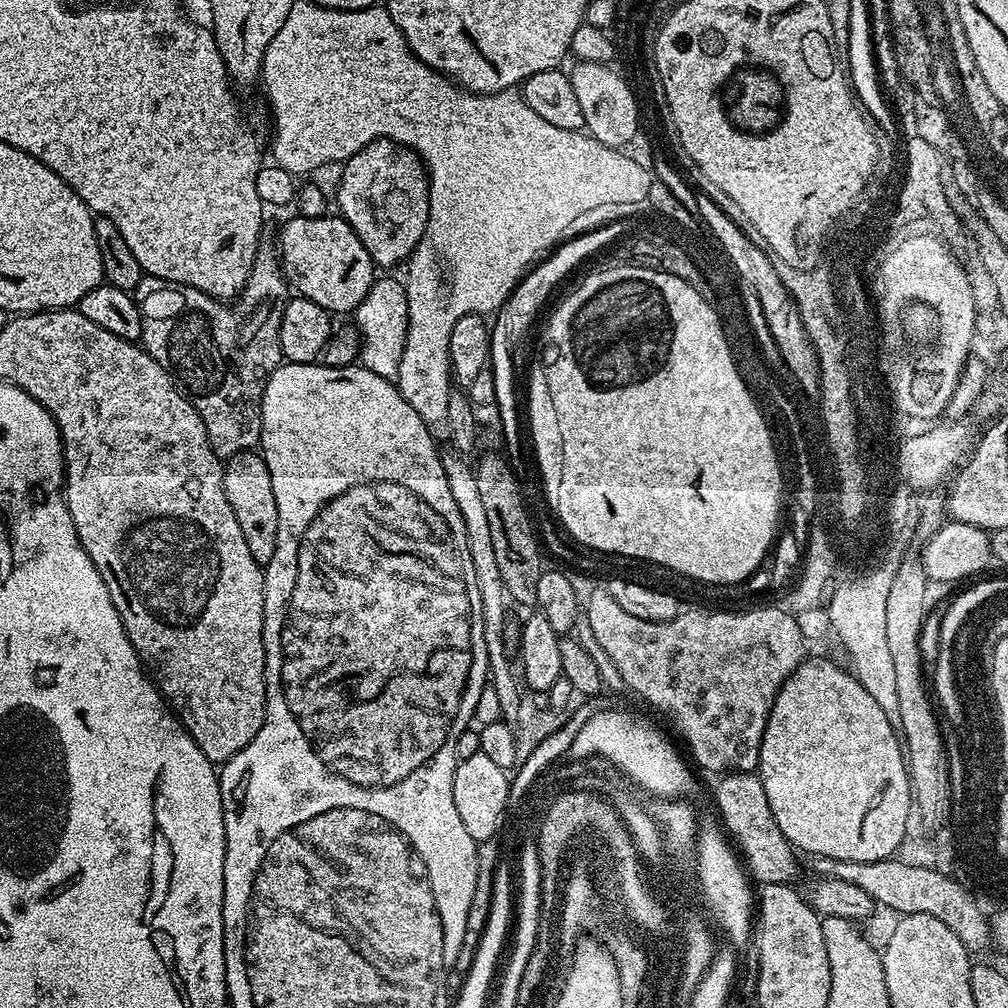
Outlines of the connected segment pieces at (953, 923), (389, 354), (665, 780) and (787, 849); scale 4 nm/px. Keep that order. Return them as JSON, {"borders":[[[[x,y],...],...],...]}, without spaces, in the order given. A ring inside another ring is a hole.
{"borders":[[[[825,856],[815,857],[814,864],[817,875],[831,879],[850,882],[870,894],[877,905],[888,907],[899,915],[928,914],[942,920],[946,926],[956,933],[967,949],[974,954],[991,947],[991,923],[985,916],[979,904],[966,890],[963,883],[941,873],[934,867],[927,865],[900,862],[898,858],[879,860],[876,863],[846,862],[840,859],[830,859]],[[968,934],[982,934],[978,940],[970,938]]],[[[392,274],[381,275],[370,286],[370,294],[362,298],[354,313],[355,327],[360,334],[359,363],[382,378],[395,381],[398,362],[402,362],[402,350],[406,346],[408,307],[403,279],[395,280]]],[[[622,708],[600,712],[586,722],[586,728],[574,744],[574,754],[582,756],[588,752],[608,754],[607,763],[622,764],[632,776],[638,778],[639,787],[653,797],[685,799],[694,804],[704,798],[704,786],[695,776],[695,769],[680,756],[669,738],[638,714],[622,711]]],[[[733,772],[723,775],[714,798],[725,831],[733,838],[749,875],[760,884],[785,884],[795,881],[797,853],[782,834],[767,801],[765,787],[757,773]]]]}

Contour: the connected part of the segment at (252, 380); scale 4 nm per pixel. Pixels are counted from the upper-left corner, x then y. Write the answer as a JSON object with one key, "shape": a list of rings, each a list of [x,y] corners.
{"shape":[[[268,238],[261,239],[256,250],[256,262],[244,291],[235,302],[216,300],[197,288],[175,284],[157,276],[141,275],[134,293],[142,330],[140,340],[147,350],[172,376],[180,393],[198,410],[206,426],[206,434],[214,454],[227,458],[255,449],[260,443],[260,407],[268,375],[280,367],[280,323],[284,306],[290,296],[290,284],[278,263],[278,248]]]}

